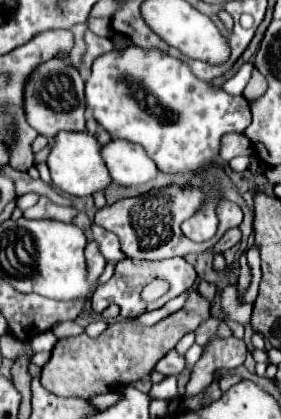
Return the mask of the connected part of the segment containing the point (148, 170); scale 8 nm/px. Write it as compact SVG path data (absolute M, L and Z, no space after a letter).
M115 138L101 146L101 158L105 160L111 180L121 186L145 184L157 176L155 162L145 154L141 146L129 140Z

